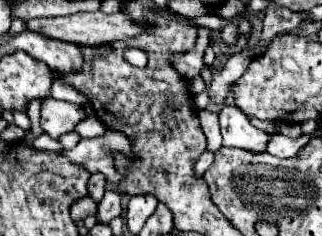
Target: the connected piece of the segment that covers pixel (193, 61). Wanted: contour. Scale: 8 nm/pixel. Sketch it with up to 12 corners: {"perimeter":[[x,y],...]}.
{"perimeter":[[199,26],[195,46],[171,58],[187,80],[201,74],[210,29]]}

